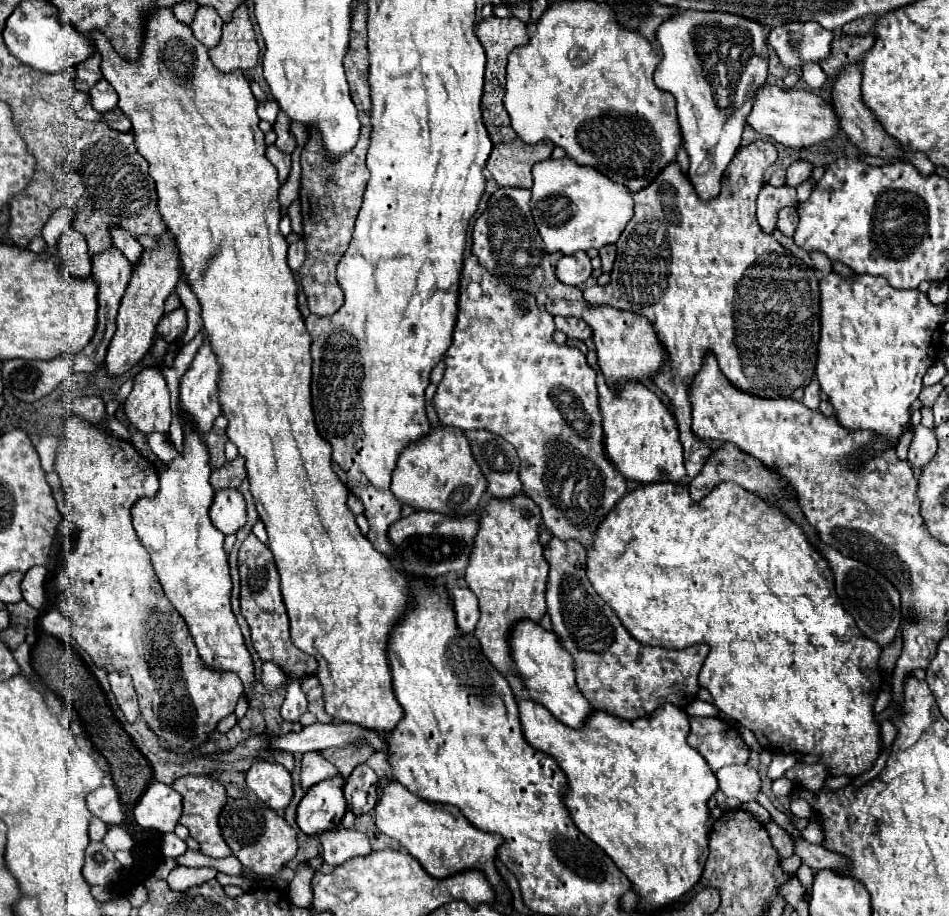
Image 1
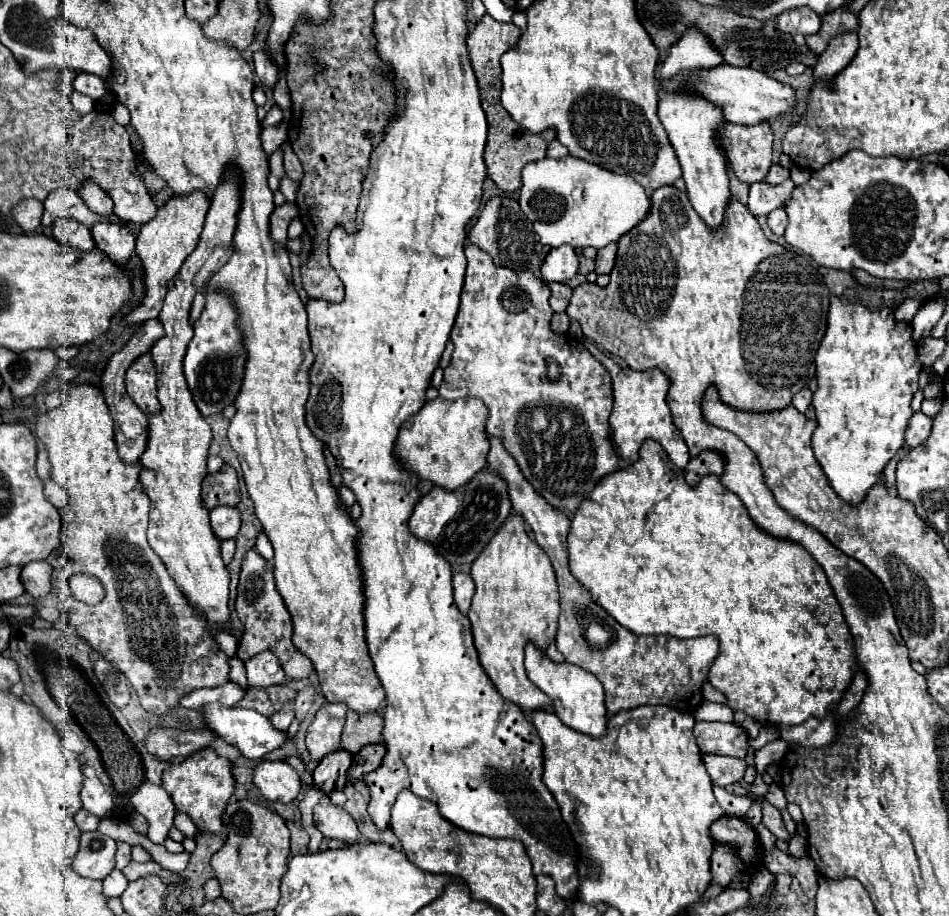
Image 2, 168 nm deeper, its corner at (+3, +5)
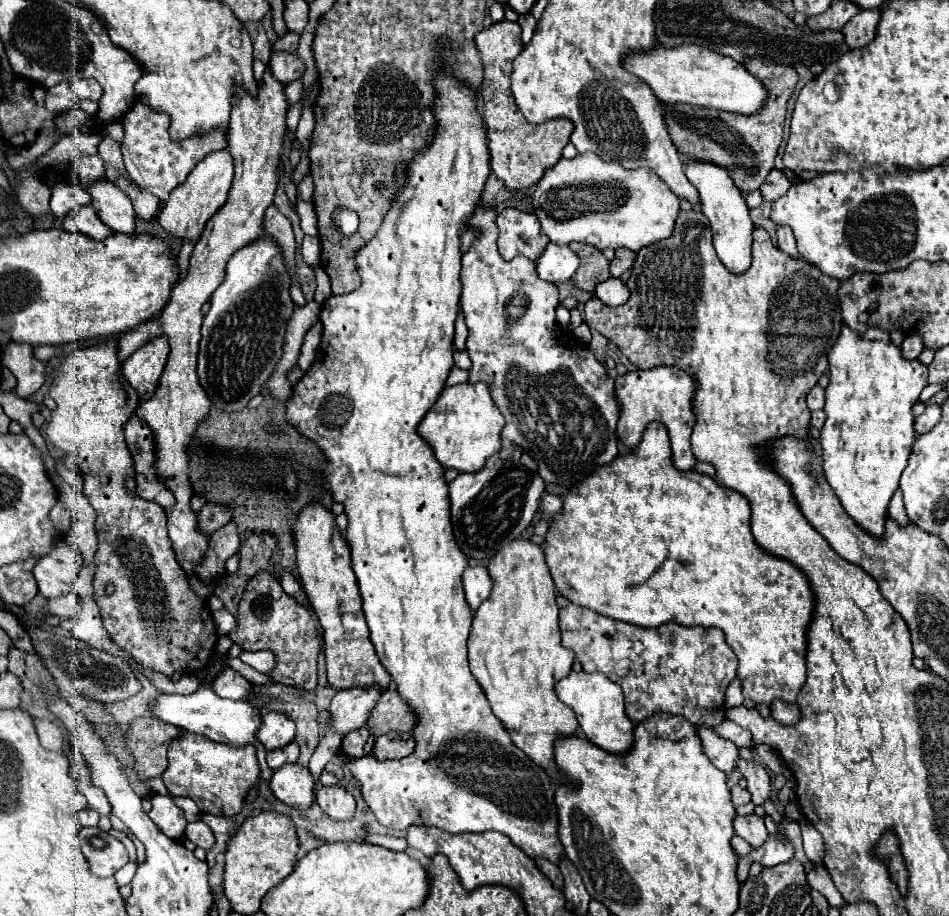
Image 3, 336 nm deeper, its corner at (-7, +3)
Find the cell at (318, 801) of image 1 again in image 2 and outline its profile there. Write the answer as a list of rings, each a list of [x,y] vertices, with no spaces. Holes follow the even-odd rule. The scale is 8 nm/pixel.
[[[338,750],[322,760],[312,772],[312,786],[322,790],[326,796],[332,790],[344,790],[346,786],[346,770],[352,764],[352,754]]]

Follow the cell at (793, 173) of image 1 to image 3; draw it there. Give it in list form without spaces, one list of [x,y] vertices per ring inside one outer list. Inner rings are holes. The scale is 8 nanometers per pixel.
[[[772,170],[766,178],[766,182],[760,186],[760,194],[766,202],[774,202],[778,200],[780,196],[786,194],[786,190],[790,188],[790,182],[788,178],[780,172],[780,170]]]

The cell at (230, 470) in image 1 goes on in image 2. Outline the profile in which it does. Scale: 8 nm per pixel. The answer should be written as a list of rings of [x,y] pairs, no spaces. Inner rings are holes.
[[[224,464],[218,472],[208,474],[202,482],[202,500],[206,508],[216,508],[220,504],[236,506],[240,500],[236,470],[230,464]]]

